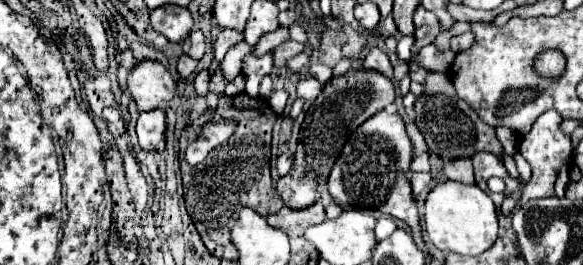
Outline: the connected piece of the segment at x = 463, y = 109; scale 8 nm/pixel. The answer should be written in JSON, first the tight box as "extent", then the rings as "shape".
{"extent":[416,74,502,158],"shape":[[[428,74],[424,94],[416,100],[416,126],[420,128],[430,154],[440,158],[474,156],[476,152],[494,152],[502,158],[502,144],[496,140],[494,128],[484,124],[476,112],[458,98],[452,80],[446,74]]]}

